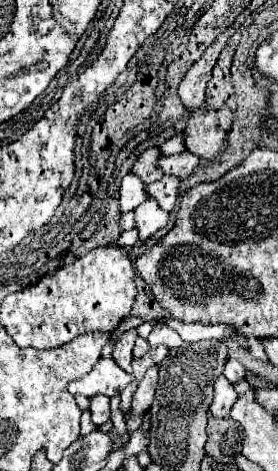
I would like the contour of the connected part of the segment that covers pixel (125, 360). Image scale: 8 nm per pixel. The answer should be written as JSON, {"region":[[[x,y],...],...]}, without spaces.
{"region":[[[128,330],[124,334],[118,336],[118,340],[114,340],[114,352],[112,358],[114,362],[128,374],[132,374],[132,348],[134,348],[134,340],[138,338],[136,330]]]}

